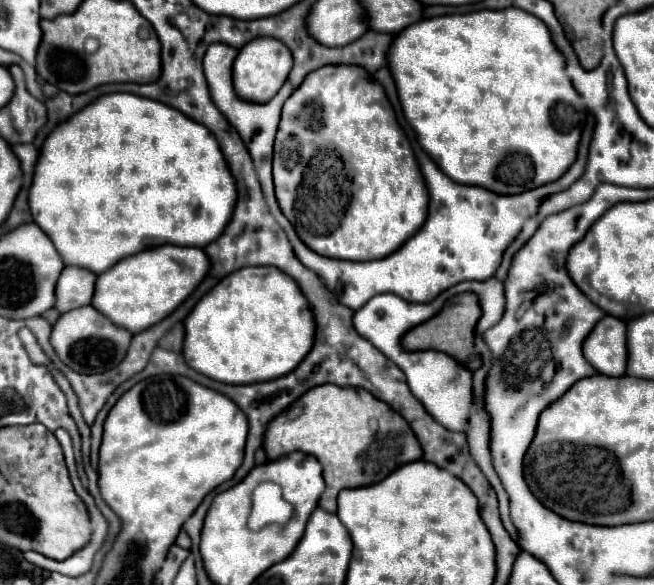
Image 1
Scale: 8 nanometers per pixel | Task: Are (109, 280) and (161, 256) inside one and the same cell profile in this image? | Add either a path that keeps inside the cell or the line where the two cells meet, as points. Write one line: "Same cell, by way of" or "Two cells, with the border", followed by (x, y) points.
Same cell, by way of (113, 276)

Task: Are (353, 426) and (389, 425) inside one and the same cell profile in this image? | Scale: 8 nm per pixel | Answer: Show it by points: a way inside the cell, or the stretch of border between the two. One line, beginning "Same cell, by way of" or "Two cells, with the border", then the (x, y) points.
Same cell, by way of (374, 411)

